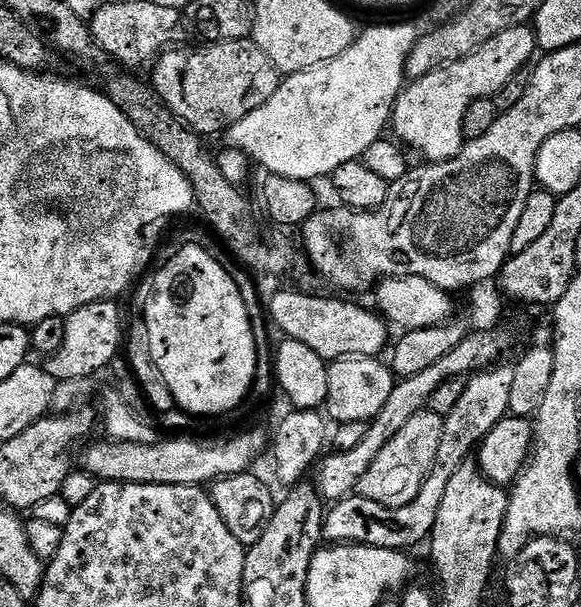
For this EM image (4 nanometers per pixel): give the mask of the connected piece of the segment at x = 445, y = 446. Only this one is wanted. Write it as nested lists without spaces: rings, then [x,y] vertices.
[[[503,365],[474,373],[466,381],[458,405],[451,410],[451,414],[444,417],[443,437],[439,440],[431,474],[424,480],[419,494],[411,503],[406,507],[383,507],[381,503],[373,502],[360,494],[351,495],[347,499],[336,501],[328,509],[322,537],[331,544],[354,543],[397,551],[407,550],[409,546],[415,546],[419,542],[424,543],[433,533],[435,518],[438,517],[440,503],[443,502],[452,475],[460,465],[468,461],[482,438],[508,415],[514,367]]]

